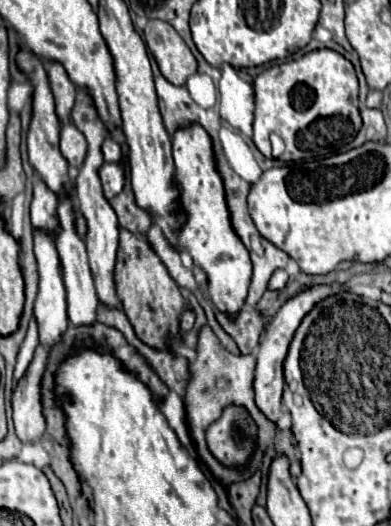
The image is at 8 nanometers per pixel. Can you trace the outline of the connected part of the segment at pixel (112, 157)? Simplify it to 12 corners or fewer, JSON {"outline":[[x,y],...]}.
{"outline":[[113,138],[103,142],[105,162],[119,162],[121,146]]}

